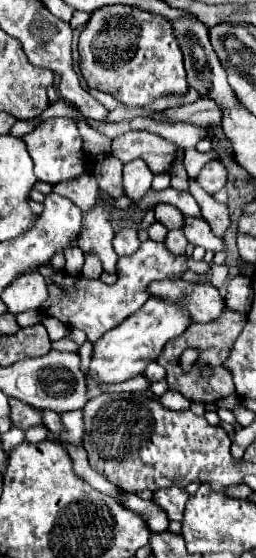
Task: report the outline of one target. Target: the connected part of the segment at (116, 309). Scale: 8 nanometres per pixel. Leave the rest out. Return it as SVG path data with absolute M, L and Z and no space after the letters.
M147 240L139 246L135 254L117 260L117 282L113 286L101 280L85 278L83 274L69 276L67 272L53 272L51 262L45 262L37 268L37 272L41 272L49 288L49 298L43 302L41 312L61 320L67 328L81 328L87 334L89 342L95 344L107 330L115 328L143 306L147 301L147 296L143 296L143 290L147 290L147 286L153 280L165 280L171 274L187 272L185 258L187 256L173 256L161 242Z

